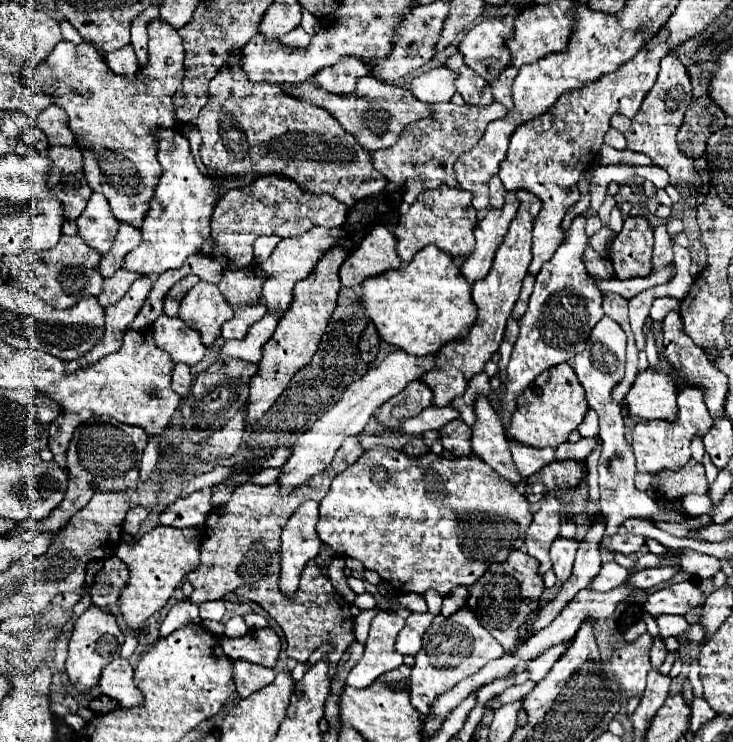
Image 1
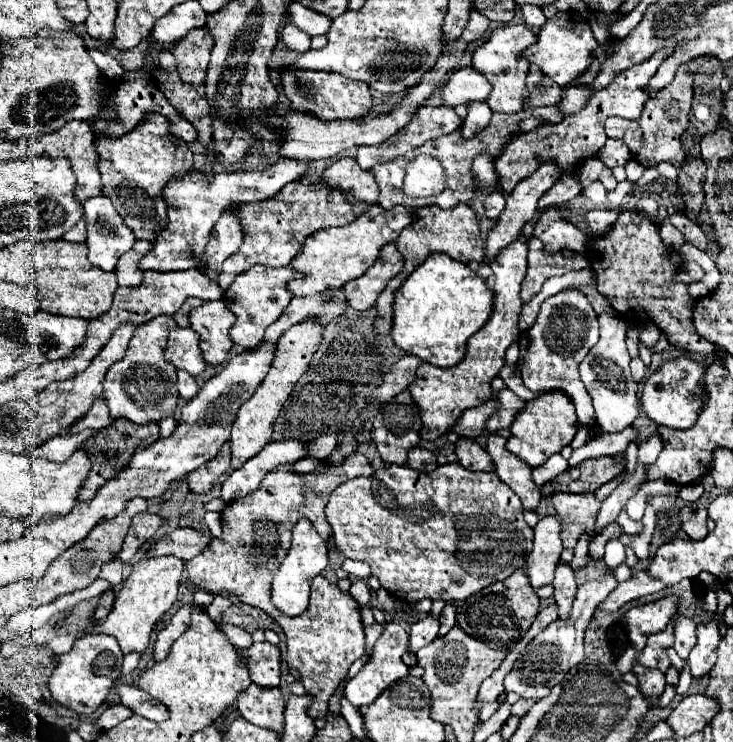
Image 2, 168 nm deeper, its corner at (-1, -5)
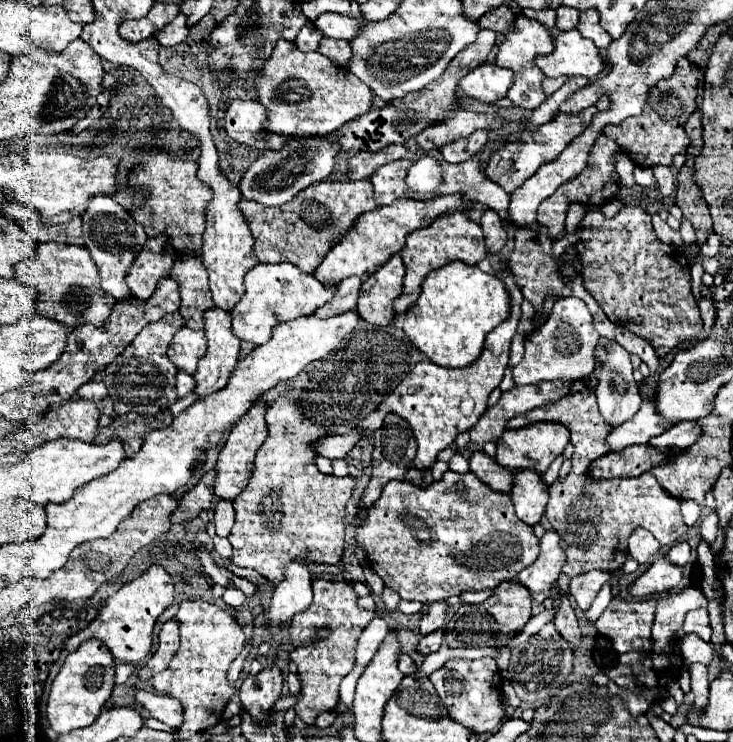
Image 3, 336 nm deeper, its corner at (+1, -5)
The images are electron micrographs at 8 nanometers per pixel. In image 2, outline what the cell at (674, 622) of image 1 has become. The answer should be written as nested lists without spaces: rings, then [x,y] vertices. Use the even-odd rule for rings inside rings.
[[[682,615],[674,623],[674,649],[682,659],[686,659],[690,649],[696,645],[696,623]]]

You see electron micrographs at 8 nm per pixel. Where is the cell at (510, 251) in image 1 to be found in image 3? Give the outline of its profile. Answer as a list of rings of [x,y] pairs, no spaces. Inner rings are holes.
[[[508,271],[508,277],[504,277],[502,281],[506,283],[508,293],[512,297],[512,313],[504,323],[500,323],[496,329],[492,329],[488,333],[480,359],[476,359],[472,365],[468,365],[464,369],[446,369],[446,367],[434,365],[428,359],[420,361],[410,371],[410,375],[396,387],[396,391],[390,393],[382,401],[382,405],[376,411],[372,411],[358,425],[360,431],[376,431],[388,413],[400,415],[412,427],[412,433],[414,433],[414,439],[418,445],[414,467],[424,471],[424,469],[432,469],[438,453],[444,451],[446,447],[450,447],[458,433],[470,431],[478,423],[478,419],[484,415],[490,393],[500,385],[504,369],[508,365],[510,339],[516,335],[516,327],[520,321],[520,303],[524,299],[522,293],[518,293],[518,287],[516,287],[510,271]]]

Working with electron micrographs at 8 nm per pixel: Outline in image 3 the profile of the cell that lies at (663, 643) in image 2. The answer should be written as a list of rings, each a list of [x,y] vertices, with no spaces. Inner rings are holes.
[[[688,585],[680,593],[670,593],[668,597],[660,597],[656,605],[656,619],[652,623],[652,637],[658,647],[666,647],[670,643],[670,635],[682,627],[682,619],[686,617],[686,611],[706,607],[706,595],[700,587]]]

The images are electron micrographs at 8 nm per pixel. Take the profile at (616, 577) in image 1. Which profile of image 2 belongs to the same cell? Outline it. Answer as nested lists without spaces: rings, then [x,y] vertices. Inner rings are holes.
[[[608,569],[600,581],[586,581],[586,583],[582,583],[578,587],[578,593],[576,593],[570,617],[550,623],[544,631],[540,631],[528,643],[528,647],[516,659],[514,669],[504,679],[506,691],[514,691],[514,693],[518,693],[524,699],[536,699],[538,701],[538,699],[546,697],[556,683],[562,681],[566,671],[570,671],[574,665],[582,663],[586,659],[582,641],[584,641],[584,631],[588,627],[592,611],[596,611],[598,603],[602,603],[616,589],[616,585],[618,585],[618,581],[616,581],[612,569]]]

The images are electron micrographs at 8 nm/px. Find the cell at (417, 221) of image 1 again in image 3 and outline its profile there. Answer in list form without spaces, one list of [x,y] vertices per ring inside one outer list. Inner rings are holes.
[[[450,213],[450,215],[438,217],[430,227],[410,233],[406,239],[406,247],[400,251],[400,257],[406,267],[406,277],[404,277],[404,291],[394,301],[394,311],[396,311],[394,325],[396,327],[402,327],[404,311],[408,311],[414,305],[414,301],[420,297],[422,281],[426,279],[430,271],[440,269],[452,261],[464,261],[468,265],[476,265],[478,261],[486,257],[486,245],[484,245],[482,229],[478,223],[470,221],[466,213]]]

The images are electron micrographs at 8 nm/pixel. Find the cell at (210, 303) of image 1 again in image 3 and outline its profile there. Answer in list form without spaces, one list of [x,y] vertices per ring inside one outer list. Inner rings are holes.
[[[214,307],[214,309],[206,311],[204,321],[206,321],[204,333],[206,333],[206,339],[208,339],[208,351],[200,359],[198,371],[194,375],[194,379],[196,379],[194,393],[198,397],[206,397],[210,393],[216,393],[216,391],[224,389],[230,375],[232,375],[232,371],[234,371],[234,367],[236,367],[236,363],[238,363],[238,355],[240,355],[240,339],[232,333],[232,317],[230,317],[230,313]]]

